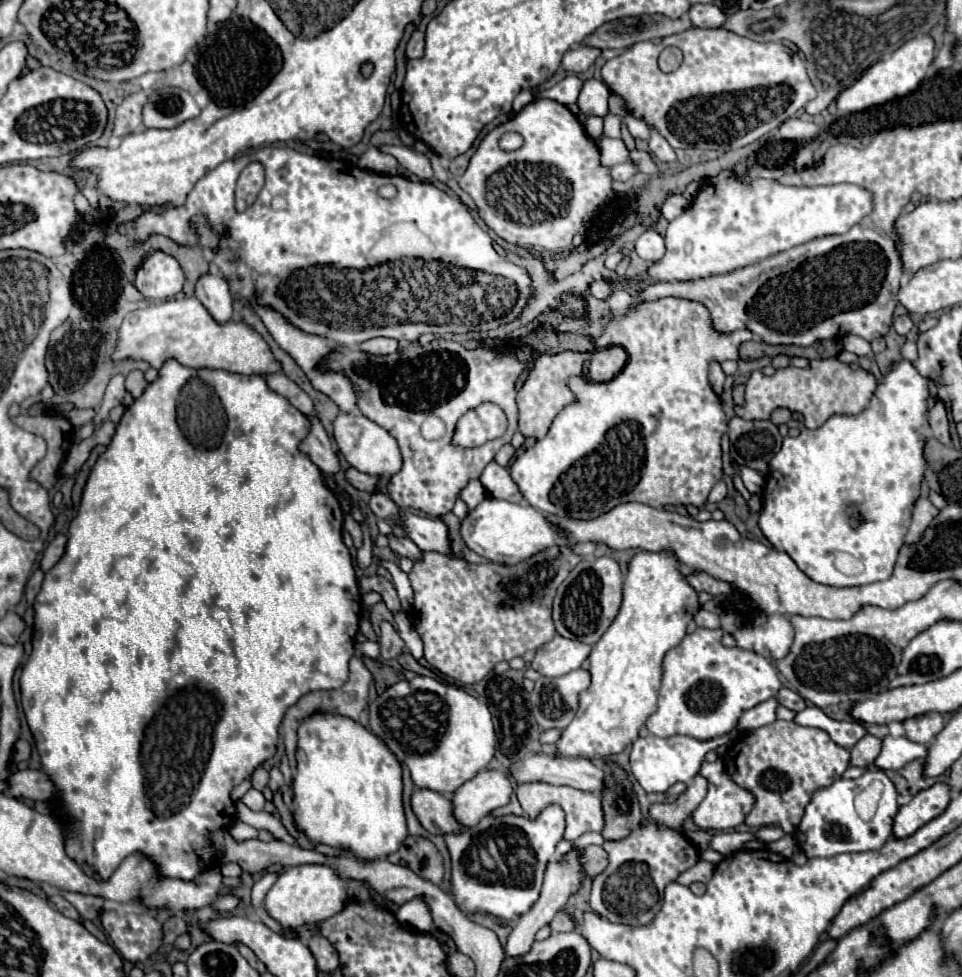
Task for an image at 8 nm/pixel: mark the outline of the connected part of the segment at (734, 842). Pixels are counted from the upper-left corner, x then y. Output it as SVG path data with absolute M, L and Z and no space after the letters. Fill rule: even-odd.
M720 832L720 834L714 834L712 836L710 848L716 850L716 852L720 852L722 856L728 856L732 852L742 850L744 842L750 840L756 840L752 832Z

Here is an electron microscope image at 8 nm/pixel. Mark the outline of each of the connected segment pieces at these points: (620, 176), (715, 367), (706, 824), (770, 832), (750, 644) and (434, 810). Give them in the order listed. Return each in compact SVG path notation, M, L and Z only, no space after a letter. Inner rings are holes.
M632 162L610 166L610 176L612 176L612 180L618 180L618 182L628 182L636 172L638 170L636 170L636 166Z
M710 362L710 384L712 384L712 388L714 388L714 392L716 394L722 394L722 390L724 390L724 380L726 380L726 374L722 372L722 368L720 368L720 362Z
M720 760L704 762L702 768L700 768L700 774L708 780L708 794L698 804L698 808L692 812L694 824L702 830L708 830L708 828L710 830L730 830L730 828L736 828L738 824L742 824L746 814L752 810L754 796L728 778L728 774L724 772L724 766L722 766Z
M768 826L768 828L760 828L758 830L758 840L770 844L770 842L776 842L785 835L784 830L778 826Z
M770 616L764 626L752 630L740 628L734 632L734 638L738 640L740 648L754 650L774 662L788 654L794 640L794 630L786 616Z
M414 788L410 804L418 822L430 834L448 834L462 830L462 826L452 816L452 806L446 796L428 788Z

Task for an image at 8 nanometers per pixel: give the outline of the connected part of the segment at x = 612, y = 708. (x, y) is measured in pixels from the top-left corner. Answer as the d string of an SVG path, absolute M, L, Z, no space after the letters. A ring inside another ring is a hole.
M642 550L628 562L620 612L592 648L592 684L580 694L580 708L572 724L562 730L556 756L608 758L638 738L638 730L656 710L662 658L684 640L688 622L698 610L698 592L680 574L680 562L672 550Z

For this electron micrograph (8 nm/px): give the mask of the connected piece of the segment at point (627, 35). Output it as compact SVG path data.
M662 14L652 16L626 16L614 22L602 24L598 30L594 30L586 40L584 46L592 46L598 50L624 50L636 42L642 40L654 40L654 38L666 38L684 30L694 28L690 18L668 18Z

